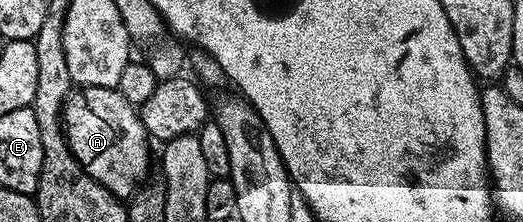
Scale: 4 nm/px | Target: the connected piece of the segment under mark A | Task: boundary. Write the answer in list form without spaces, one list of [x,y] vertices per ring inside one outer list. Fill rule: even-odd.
[[[77,87],[64,101],[62,123],[72,157],[82,165],[86,174],[90,174],[90,178],[94,178],[94,182],[110,190],[110,194],[114,194],[117,200],[124,202],[135,196],[141,185],[149,179],[147,178],[149,134],[140,121],[139,111],[117,89]]]

